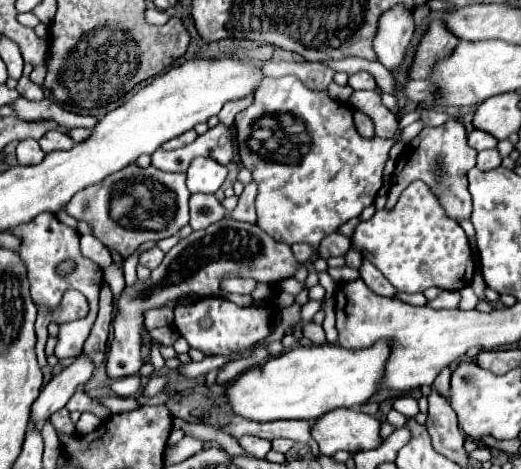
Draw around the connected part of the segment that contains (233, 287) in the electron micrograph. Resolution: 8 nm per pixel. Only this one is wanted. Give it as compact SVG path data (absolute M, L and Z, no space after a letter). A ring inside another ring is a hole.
M231 277L231 279L225 279L221 281L221 289L223 291L229 291L229 293L251 293L255 289L255 283L253 279L239 279L239 277Z

